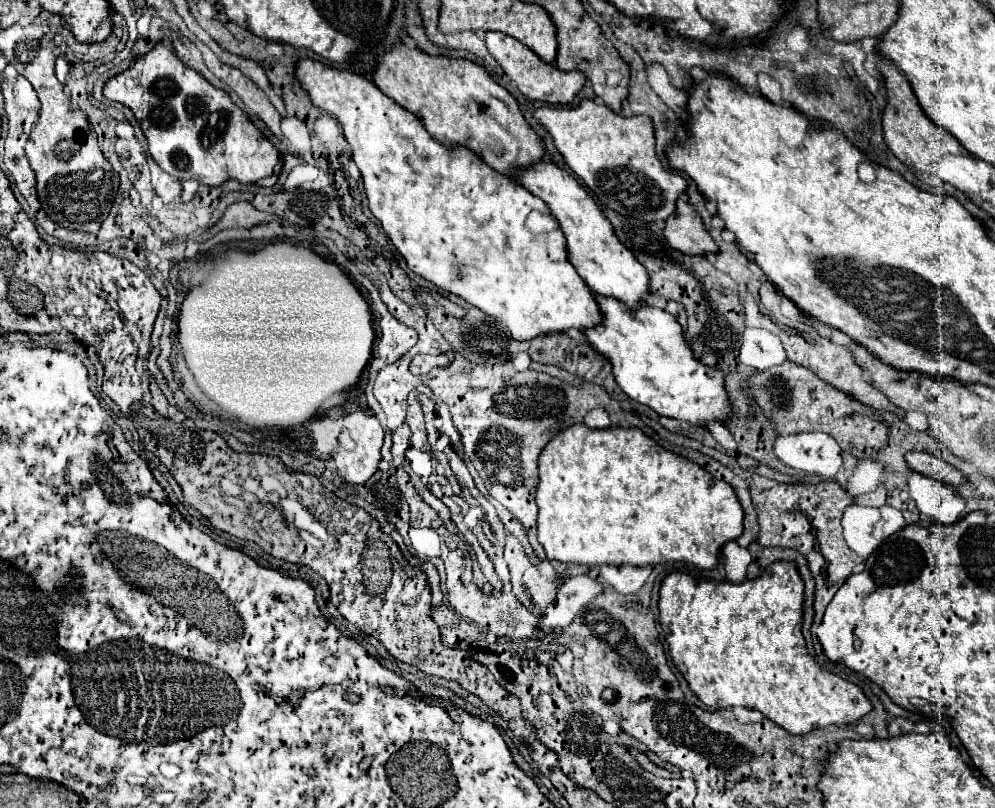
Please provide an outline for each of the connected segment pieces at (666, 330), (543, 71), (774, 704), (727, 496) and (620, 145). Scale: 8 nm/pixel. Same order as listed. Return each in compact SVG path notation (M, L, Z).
M596 295L594 299L598 303L598 309L602 313L602 321L596 327L584 329L584 335L588 337L590 345L606 355L614 367L614 377L620 389L634 401L644 403L652 407L656 413L664 417L674 417L688 421L692 425L706 425L706 421L720 421L724 423L730 415L730 403L722 385L722 373L710 367L704 367L700 361L692 357L692 349L682 337L682 327L674 317L670 317L664 309L656 309L650 305L640 305L638 309L626 307L622 301L614 297L604 297Z
M488 31L486 37L484 37L484 43L486 43L486 49L490 51L490 55L496 59L496 63L504 69L504 73L516 83L516 87L520 89L520 93L524 97L528 97L528 99L546 101L550 105L566 105L566 103L570 103L576 97L576 93L586 83L586 77L582 73L564 73L564 71L558 71L554 65L544 63L526 45L522 45L520 41L512 39L506 33Z
M778 561L760 577L742 583L694 581L686 573L672 573L660 589L660 625L670 645L670 657L696 697L710 709L746 707L766 715L792 735L804 735L826 725L850 725L872 711L862 689L838 675L824 671L806 651L802 637L804 581L796 565Z
M576 423L568 429L562 429L540 453L538 459L538 469L540 469L540 481L536 487L536 505L540 507L538 513L538 541L542 543L546 557L552 561L562 561L562 563L576 563L576 565L586 565L586 567L600 567L600 565L632 565L632 567L646 567L646 565L660 565L668 561L686 561L692 563L700 569L714 569L718 565L718 557L722 547L728 541L736 541L742 531L744 531L744 511L742 505L732 489L730 483L714 479L706 469L702 469L698 463L676 455L664 447L660 447L654 439L646 437L640 429L636 427L610 427L610 429L590 429L584 423Z
M582 99L580 105L566 109L540 107L534 111L534 119L552 135L554 145L562 153L566 165L586 183L586 187L600 199L600 203L616 213L640 217L642 221L664 221L674 213L674 203L678 195L686 191L686 181L680 175L662 167L654 149L654 129L648 115L622 117L610 111L606 105L598 105L592 99Z

